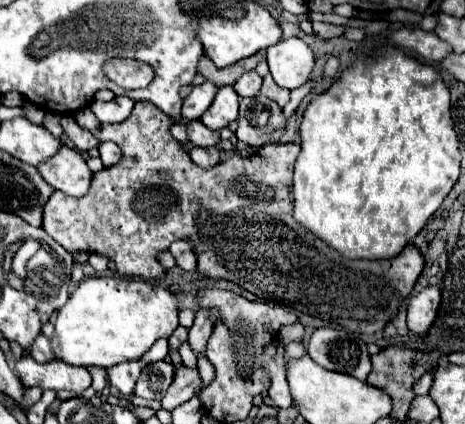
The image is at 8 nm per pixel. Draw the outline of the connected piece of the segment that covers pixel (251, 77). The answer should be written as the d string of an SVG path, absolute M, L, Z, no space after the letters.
M252 70L252 72L246 72L244 76L240 76L240 80L236 80L234 90L238 96L248 98L248 96L256 96L260 92L260 86L262 86L262 78Z

